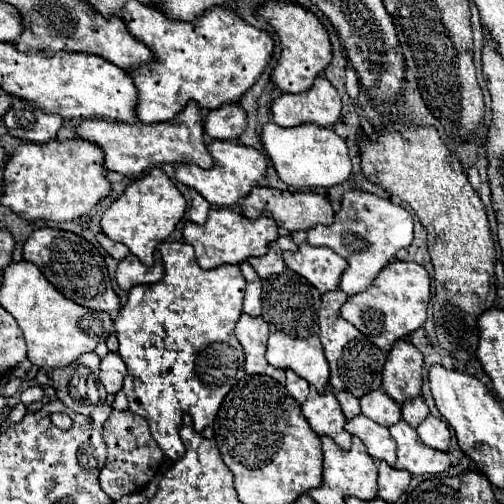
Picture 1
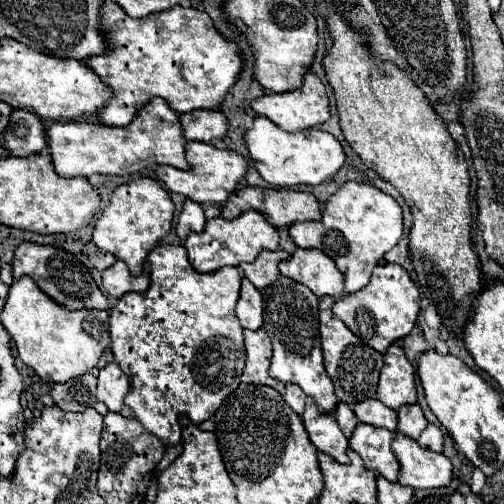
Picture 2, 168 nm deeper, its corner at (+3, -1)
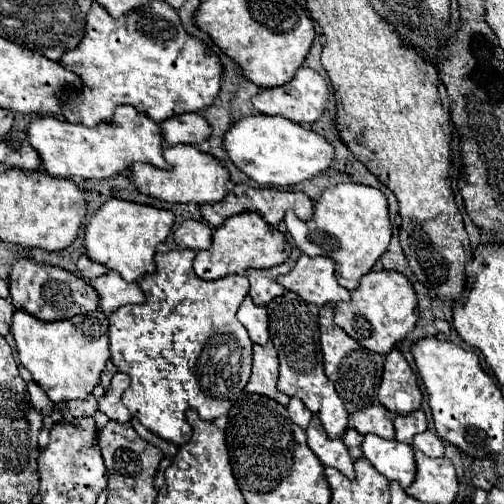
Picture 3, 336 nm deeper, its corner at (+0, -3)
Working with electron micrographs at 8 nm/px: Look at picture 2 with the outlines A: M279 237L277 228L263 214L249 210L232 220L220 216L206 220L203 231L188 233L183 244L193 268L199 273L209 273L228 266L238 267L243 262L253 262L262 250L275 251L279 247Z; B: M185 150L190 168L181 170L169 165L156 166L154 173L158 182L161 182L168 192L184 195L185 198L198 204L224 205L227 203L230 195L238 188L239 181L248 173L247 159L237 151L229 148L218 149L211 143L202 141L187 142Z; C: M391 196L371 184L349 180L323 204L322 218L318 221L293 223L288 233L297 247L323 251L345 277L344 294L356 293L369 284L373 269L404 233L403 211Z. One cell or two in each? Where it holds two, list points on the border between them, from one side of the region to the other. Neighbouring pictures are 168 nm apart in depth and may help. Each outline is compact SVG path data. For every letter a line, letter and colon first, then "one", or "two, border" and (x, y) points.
A: one
B: one
C: one

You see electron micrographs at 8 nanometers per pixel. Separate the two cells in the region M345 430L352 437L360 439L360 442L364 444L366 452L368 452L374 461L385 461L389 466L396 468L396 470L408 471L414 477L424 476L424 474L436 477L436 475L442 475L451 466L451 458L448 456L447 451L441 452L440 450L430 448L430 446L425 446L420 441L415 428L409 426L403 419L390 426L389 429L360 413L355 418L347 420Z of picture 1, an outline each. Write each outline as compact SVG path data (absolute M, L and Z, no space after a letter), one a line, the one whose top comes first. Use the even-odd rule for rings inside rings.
M360 413L355 418L347 420L345 430L352 437L360 439L366 452L374 461L385 461L389 466L395 466L397 445L396 441L391 437L389 428L377 424L377 422Z
M405 420L390 426L390 434L396 441L395 462L396 470L408 471L412 476L424 476L424 474L436 477L442 475L451 466L451 458L447 451L434 450L425 446L418 436L417 431L409 426Z

